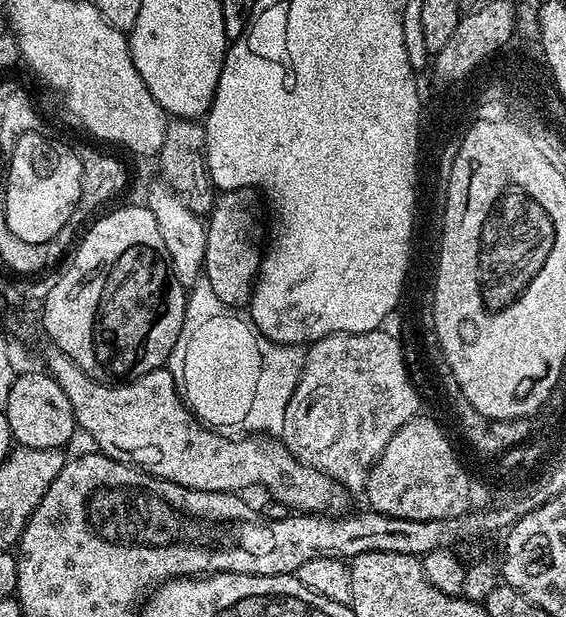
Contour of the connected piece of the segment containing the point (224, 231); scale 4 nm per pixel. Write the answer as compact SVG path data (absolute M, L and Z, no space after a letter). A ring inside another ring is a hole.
M230 188L222 191L220 195L214 199L213 209L209 212L207 217L207 223L205 225L205 233L207 234L207 250L205 251L205 270L203 273L203 279L209 283L211 290L215 290L215 298L219 298L219 302L223 302L230 308L230 310L241 310L248 305L250 298L253 296L253 289L257 283L257 271L261 268L261 257L263 255L263 247L261 243L266 243L267 240L267 224L261 221L261 204L263 208L263 200L260 195L252 188Z

